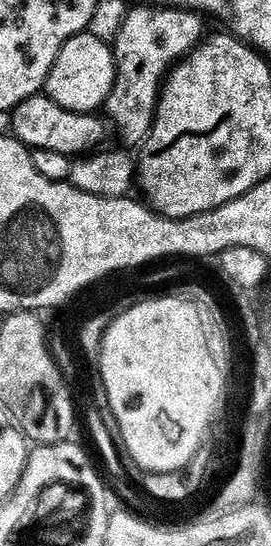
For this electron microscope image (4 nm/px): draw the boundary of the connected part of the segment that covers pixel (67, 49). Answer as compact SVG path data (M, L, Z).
M84 33L73 36L61 49L47 78L45 93L65 109L77 113L95 113L106 104L114 84L114 50L104 40L93 34Z

